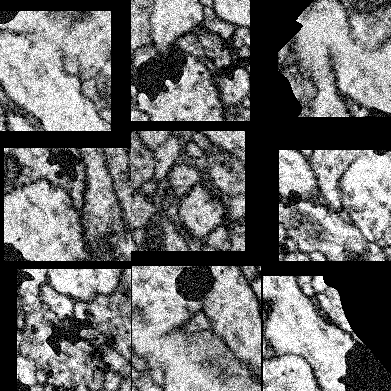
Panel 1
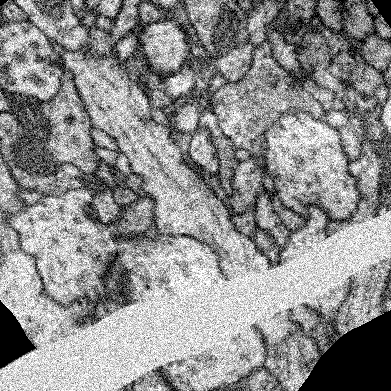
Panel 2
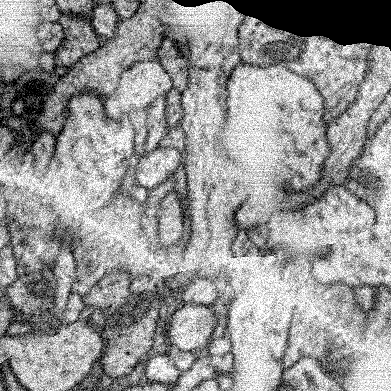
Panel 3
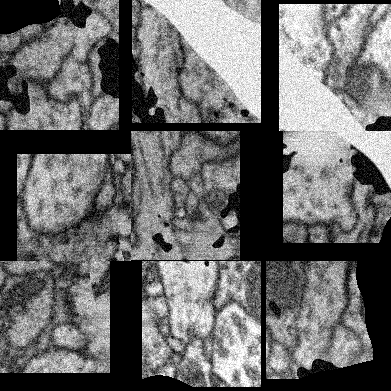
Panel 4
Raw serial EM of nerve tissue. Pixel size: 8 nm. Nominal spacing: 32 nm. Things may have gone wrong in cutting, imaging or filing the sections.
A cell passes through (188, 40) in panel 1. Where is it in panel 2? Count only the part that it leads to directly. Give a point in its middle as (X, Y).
(291, 221)

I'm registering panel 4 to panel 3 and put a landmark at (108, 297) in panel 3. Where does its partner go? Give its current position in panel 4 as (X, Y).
(27, 266)

